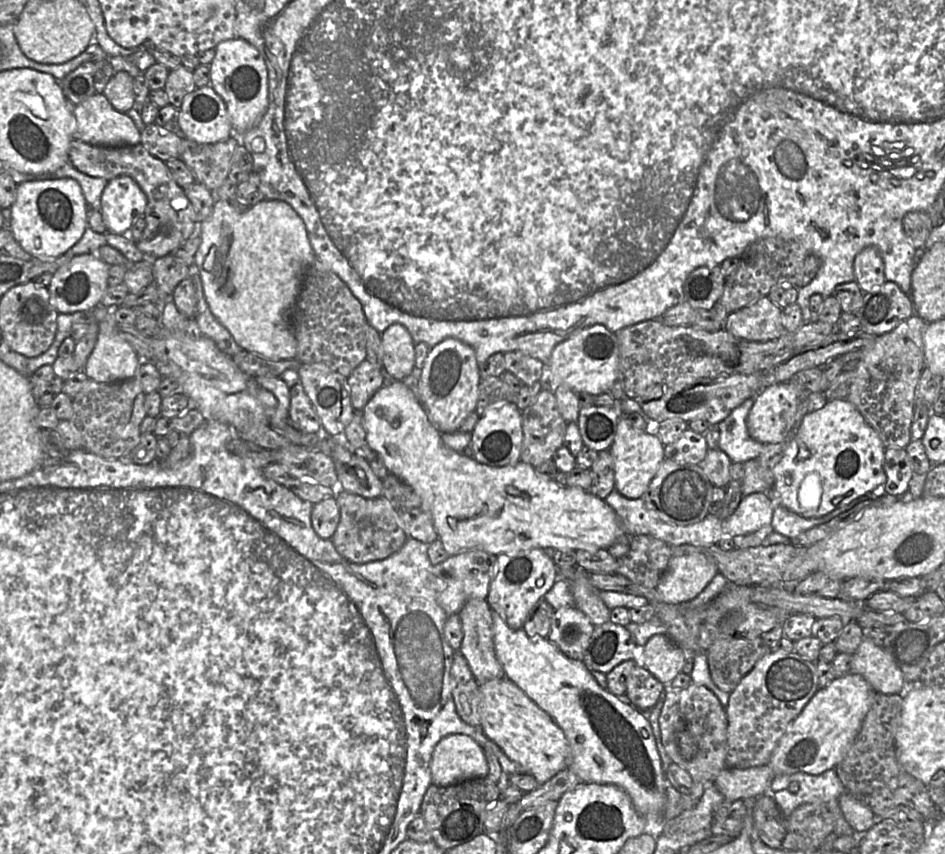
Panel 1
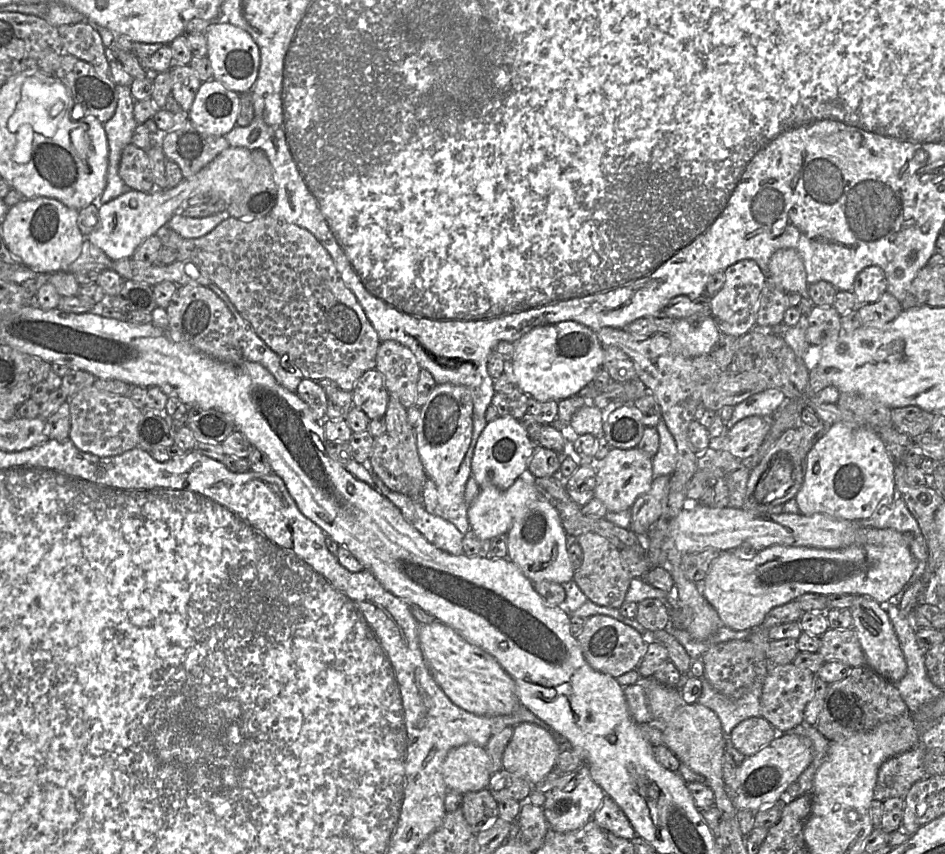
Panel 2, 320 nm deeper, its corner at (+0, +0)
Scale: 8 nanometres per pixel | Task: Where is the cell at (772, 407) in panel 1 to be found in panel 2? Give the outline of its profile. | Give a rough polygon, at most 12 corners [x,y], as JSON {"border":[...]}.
{"border":[[746,417],[724,425],[711,448],[748,461],[759,451],[770,419]]}

